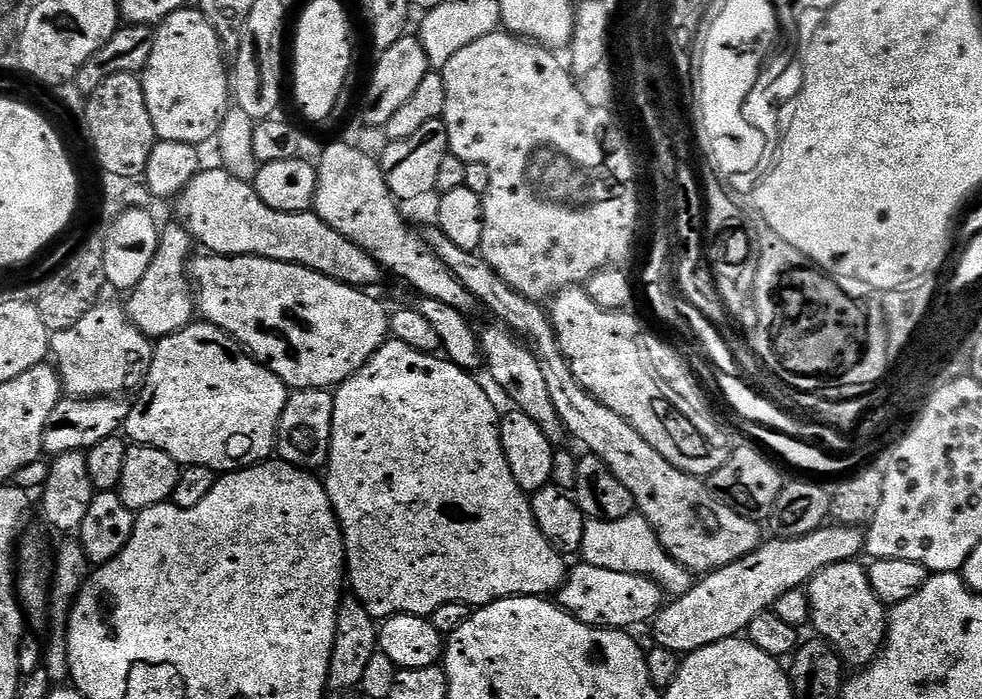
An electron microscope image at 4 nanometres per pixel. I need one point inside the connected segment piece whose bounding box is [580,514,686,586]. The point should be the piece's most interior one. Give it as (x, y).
(630, 545)

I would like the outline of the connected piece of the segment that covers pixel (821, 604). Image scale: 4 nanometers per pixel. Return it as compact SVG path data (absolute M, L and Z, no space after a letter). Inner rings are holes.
M860 562L835 564L823 568L806 585L808 605L812 611L811 627L816 627L815 635L839 654L841 661L853 669L863 670L872 663L884 647L888 630L886 605L876 597L868 581L865 565Z

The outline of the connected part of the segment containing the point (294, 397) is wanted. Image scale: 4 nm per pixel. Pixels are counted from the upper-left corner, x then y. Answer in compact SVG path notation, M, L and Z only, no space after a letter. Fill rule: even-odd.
M297 388L289 391L282 418L278 418L275 455L295 468L323 469L330 454L335 401L335 395L327 388Z

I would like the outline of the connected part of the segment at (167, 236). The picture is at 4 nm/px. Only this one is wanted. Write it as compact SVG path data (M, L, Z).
M172 222L168 229L165 227L160 233L154 262L150 262L146 274L142 274L142 282L131 289L129 296L132 297L126 303L128 319L132 321L132 325L153 342L193 323L194 285L190 279L188 244L190 245L190 237L187 228L176 222Z

